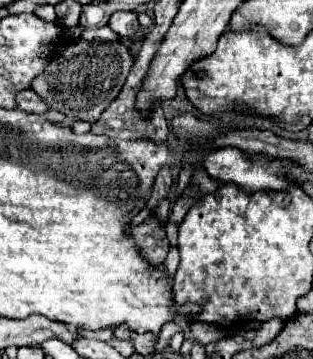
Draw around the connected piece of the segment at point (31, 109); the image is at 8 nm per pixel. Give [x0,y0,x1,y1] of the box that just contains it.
[16,89,50,113]

